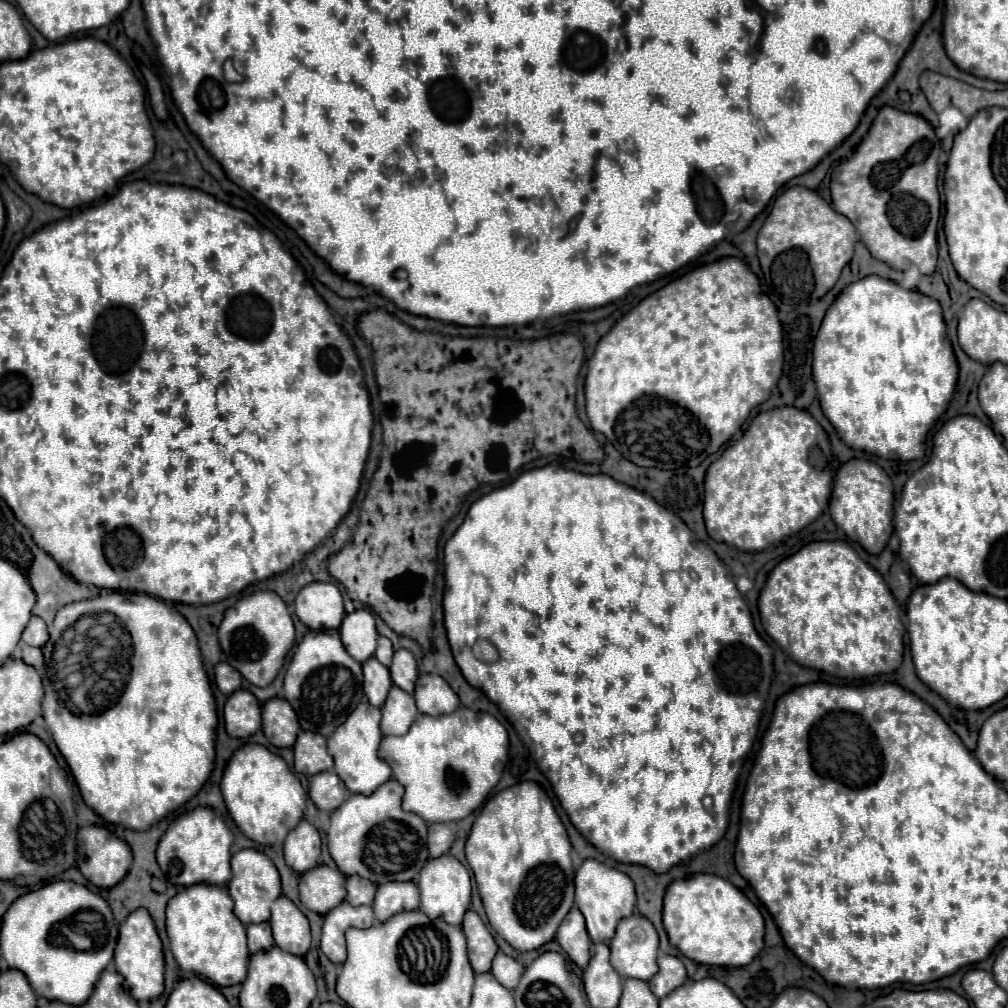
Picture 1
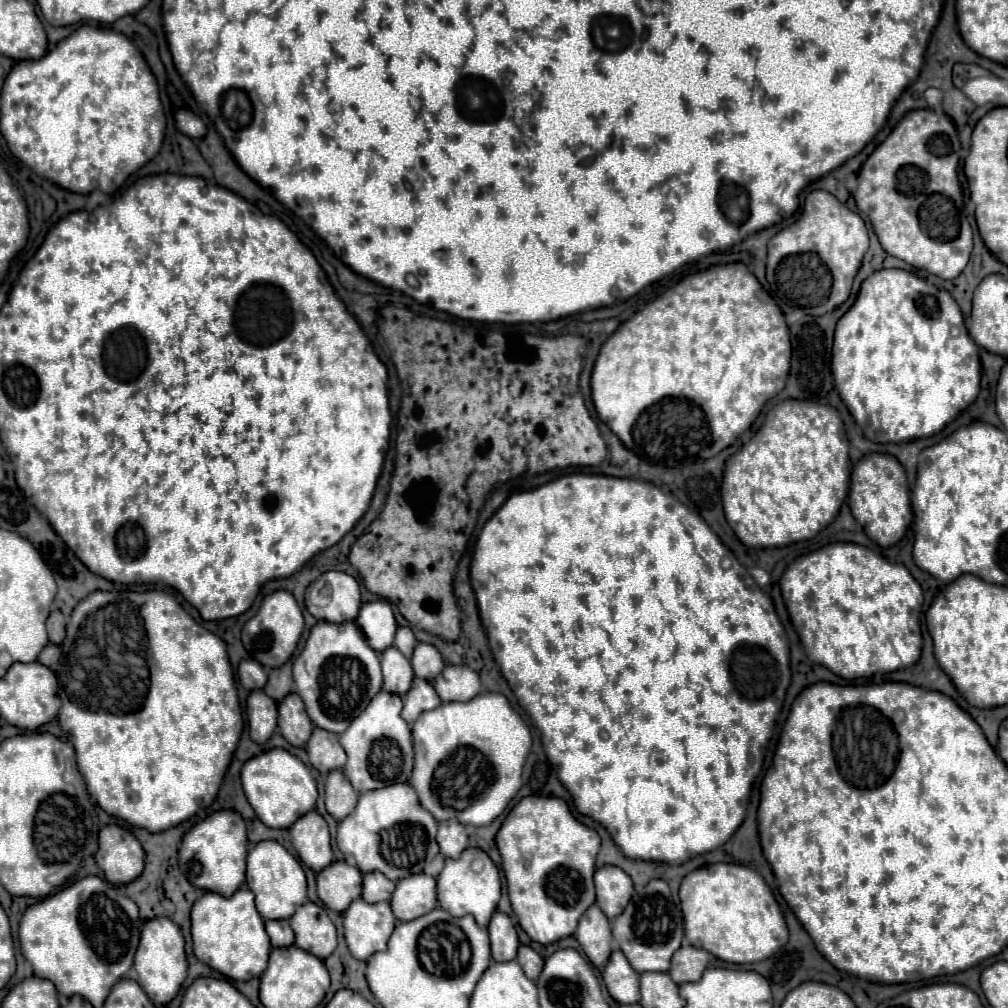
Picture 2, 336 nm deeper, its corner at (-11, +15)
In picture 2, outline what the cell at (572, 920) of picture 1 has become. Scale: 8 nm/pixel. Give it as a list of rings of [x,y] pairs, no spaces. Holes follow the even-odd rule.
[[[596,903],[590,905],[590,909],[580,917],[574,937],[582,945],[592,965],[596,969],[604,969],[612,953],[612,931],[610,931],[610,919],[598,909]]]

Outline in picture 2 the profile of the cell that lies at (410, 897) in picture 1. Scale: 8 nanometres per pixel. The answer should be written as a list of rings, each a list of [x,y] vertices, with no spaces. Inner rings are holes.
[[[420,873],[398,881],[390,903],[398,921],[412,921],[428,913],[436,907],[436,879]]]

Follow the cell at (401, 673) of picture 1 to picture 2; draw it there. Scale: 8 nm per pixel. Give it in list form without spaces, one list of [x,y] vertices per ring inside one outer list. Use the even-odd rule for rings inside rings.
[[[418,643],[414,647],[414,655],[412,655],[410,661],[412,661],[414,675],[422,677],[426,681],[434,681],[434,677],[438,677],[438,673],[446,665],[444,659],[442,659],[442,655],[430,643]]]

